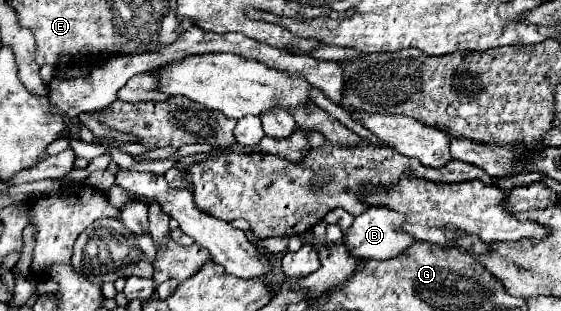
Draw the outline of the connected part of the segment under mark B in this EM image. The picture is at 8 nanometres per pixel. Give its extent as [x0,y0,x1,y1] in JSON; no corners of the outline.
[344,206,416,260]

